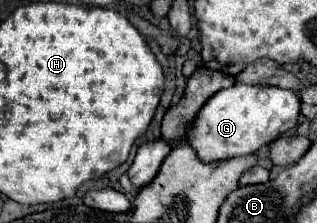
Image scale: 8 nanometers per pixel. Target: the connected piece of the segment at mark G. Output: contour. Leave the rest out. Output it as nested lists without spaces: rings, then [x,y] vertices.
[[[235,82],[233,86],[217,92],[209,98],[201,116],[197,116],[197,124],[193,124],[193,132],[189,132],[187,140],[197,148],[201,160],[225,160],[233,156],[245,156],[257,152],[261,146],[271,144],[283,132],[291,130],[297,124],[301,114],[301,100],[293,90],[283,90],[277,86],[261,86],[261,84],[243,84]]]

